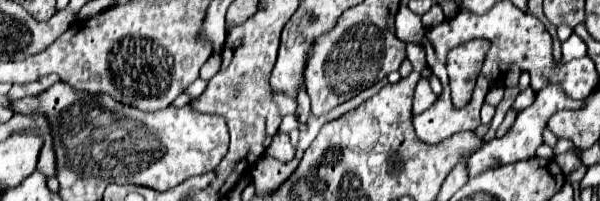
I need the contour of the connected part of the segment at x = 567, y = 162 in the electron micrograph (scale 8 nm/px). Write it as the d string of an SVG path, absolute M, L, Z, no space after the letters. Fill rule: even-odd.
M571 151L565 153L565 155L557 155L555 161L557 161L557 165L563 169L563 173L571 173L571 171L575 171L575 169L581 167L579 157L577 157L575 153L571 153Z

